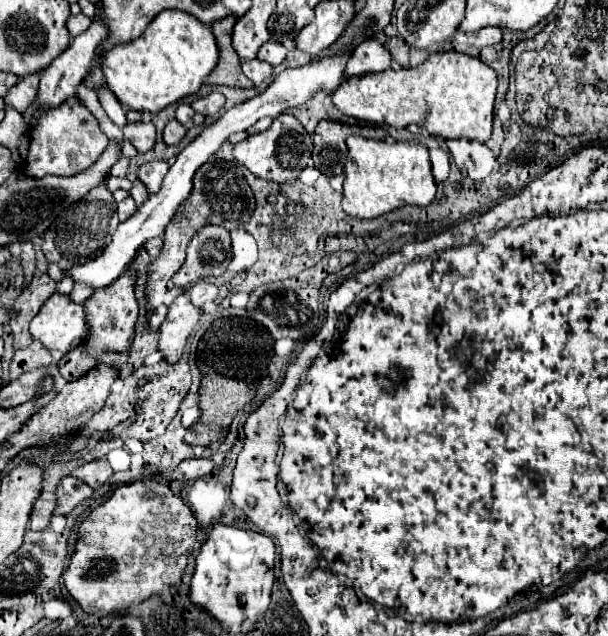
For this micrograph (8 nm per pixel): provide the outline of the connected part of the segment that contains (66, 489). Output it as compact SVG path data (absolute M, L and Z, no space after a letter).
M66 476L62 478L62 482L56 488L58 494L58 508L54 510L54 514L70 514L80 502L88 500L94 496L94 490L90 486L86 486L86 482L82 482L80 478L74 476Z

